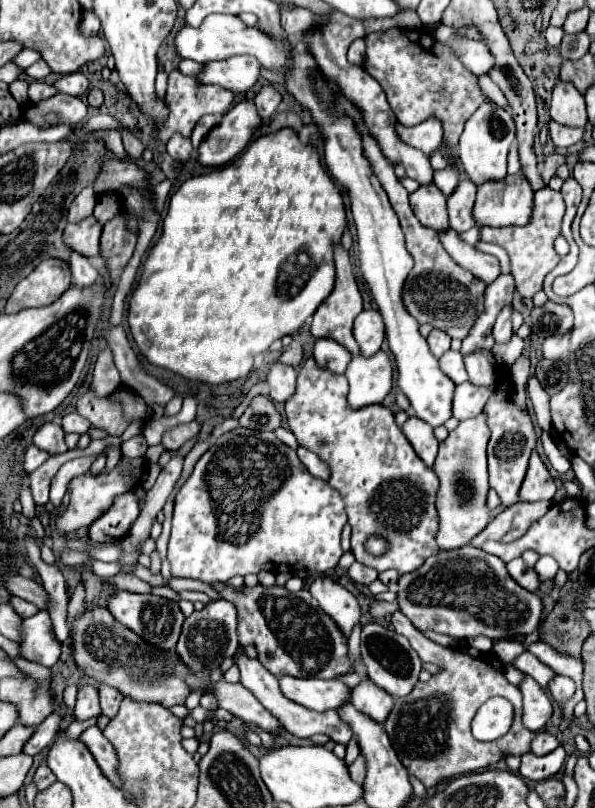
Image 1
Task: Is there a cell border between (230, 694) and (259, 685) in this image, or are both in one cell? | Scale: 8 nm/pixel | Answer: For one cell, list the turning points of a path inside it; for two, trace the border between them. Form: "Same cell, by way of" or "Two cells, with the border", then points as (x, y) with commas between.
Two cells, with the border (240, 682), (254, 694), (254, 697), (275, 718), (279, 719), (279, 722), (285, 727), (284, 733)

